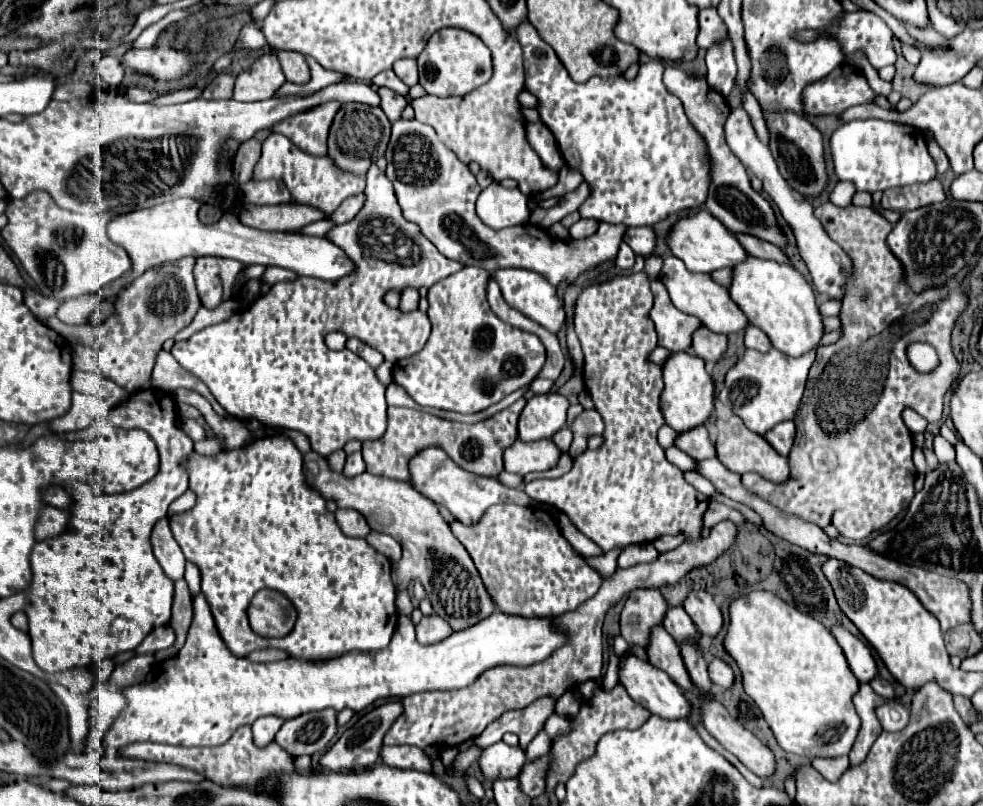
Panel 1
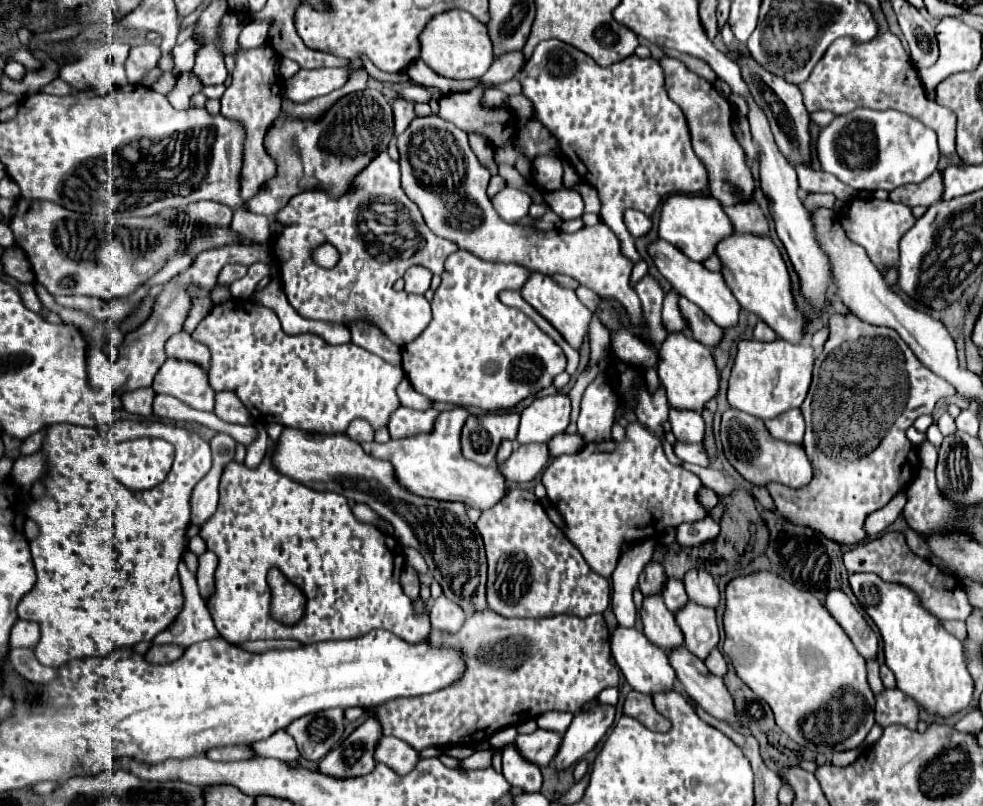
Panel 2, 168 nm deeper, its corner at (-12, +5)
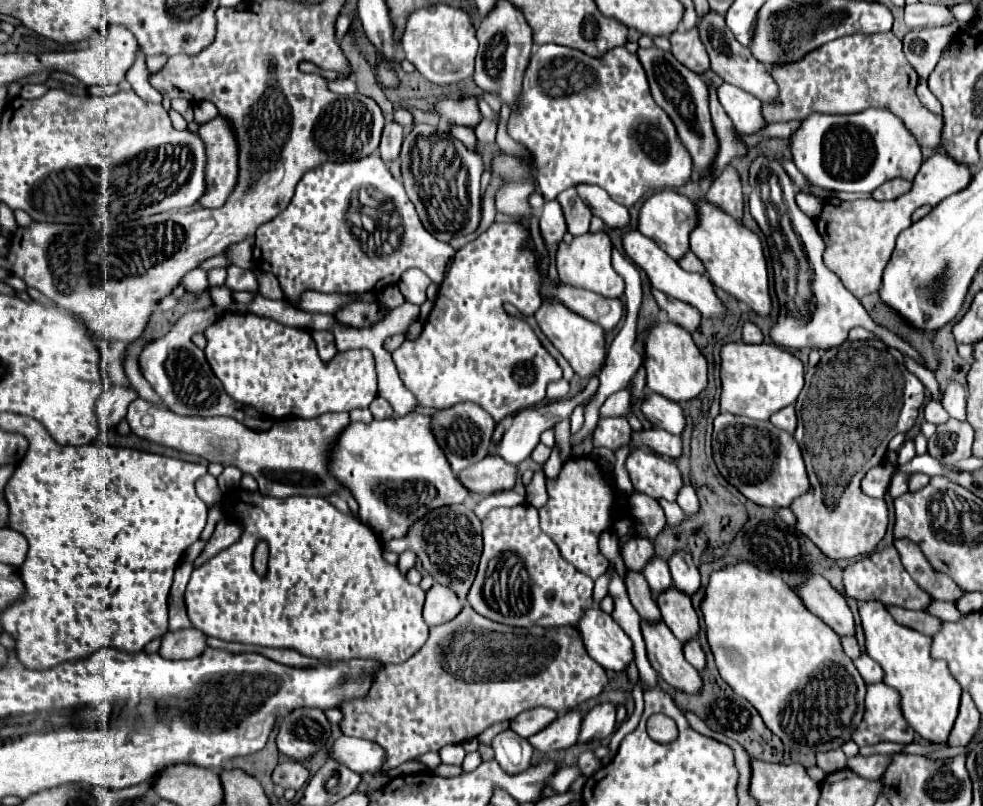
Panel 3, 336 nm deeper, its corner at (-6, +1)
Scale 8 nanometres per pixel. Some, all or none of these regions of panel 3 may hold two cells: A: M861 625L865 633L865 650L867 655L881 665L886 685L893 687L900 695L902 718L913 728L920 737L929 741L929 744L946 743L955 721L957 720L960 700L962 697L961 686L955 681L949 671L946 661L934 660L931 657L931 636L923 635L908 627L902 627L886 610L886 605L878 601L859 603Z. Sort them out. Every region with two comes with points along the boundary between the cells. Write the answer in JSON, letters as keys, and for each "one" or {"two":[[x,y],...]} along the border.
{"A":"one"}

